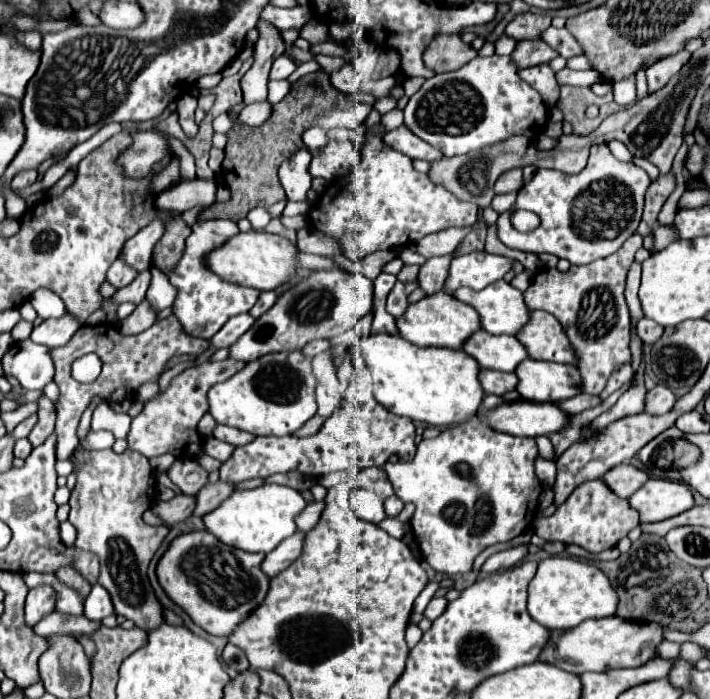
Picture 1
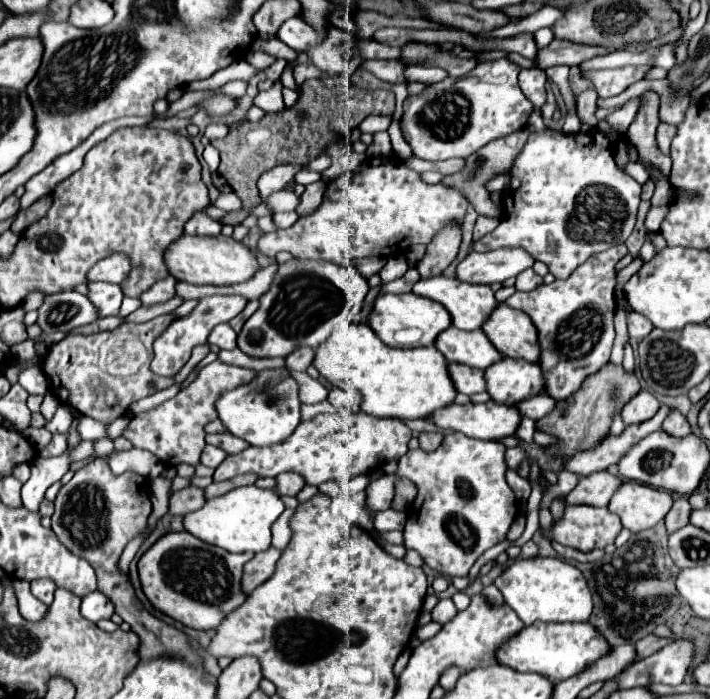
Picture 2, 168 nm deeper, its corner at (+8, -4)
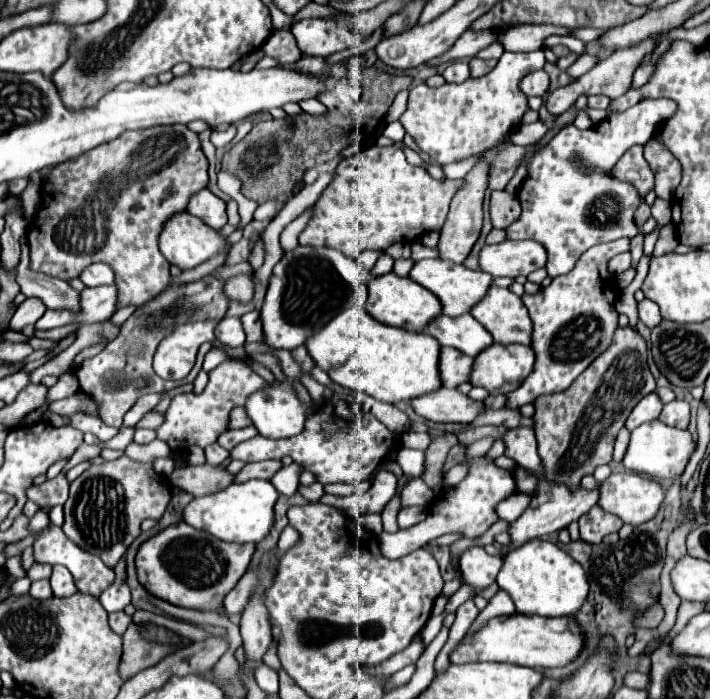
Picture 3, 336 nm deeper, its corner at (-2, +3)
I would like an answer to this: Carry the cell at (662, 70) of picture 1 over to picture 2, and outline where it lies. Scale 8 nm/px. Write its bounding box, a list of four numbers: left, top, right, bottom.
[626,92,672,178]

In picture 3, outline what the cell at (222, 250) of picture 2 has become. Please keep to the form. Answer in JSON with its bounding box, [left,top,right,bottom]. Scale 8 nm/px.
[160,211,230,271]

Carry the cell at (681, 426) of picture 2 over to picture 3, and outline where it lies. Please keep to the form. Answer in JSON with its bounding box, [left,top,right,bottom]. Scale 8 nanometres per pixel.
[660,401,690,429]

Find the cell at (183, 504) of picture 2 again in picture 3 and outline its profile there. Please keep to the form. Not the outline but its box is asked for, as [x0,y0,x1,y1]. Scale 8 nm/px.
[170,463,234,497]

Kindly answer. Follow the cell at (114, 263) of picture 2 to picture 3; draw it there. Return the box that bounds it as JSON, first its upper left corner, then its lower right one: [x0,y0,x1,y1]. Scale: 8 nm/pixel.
[80,263,116,287]

